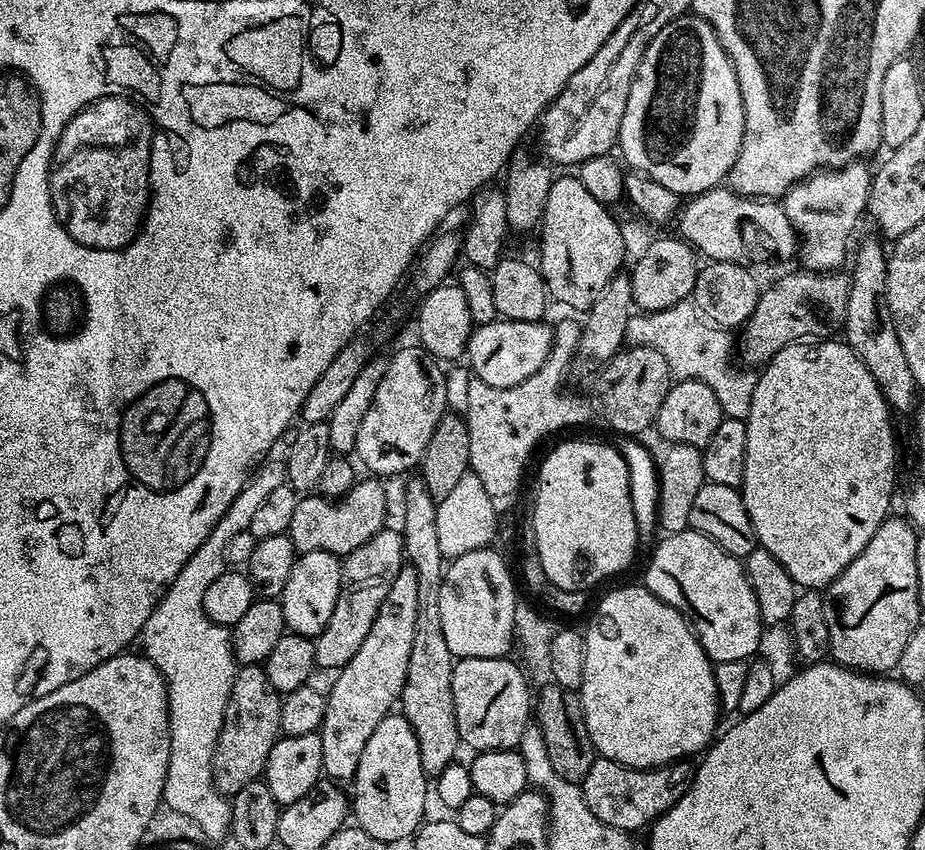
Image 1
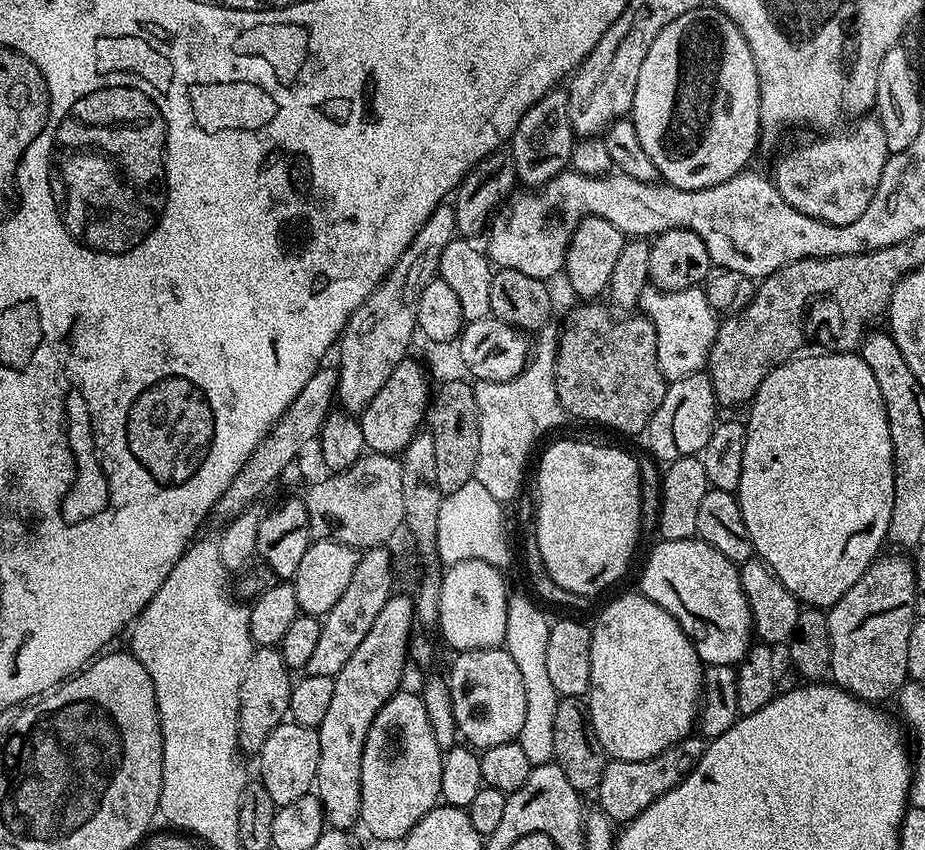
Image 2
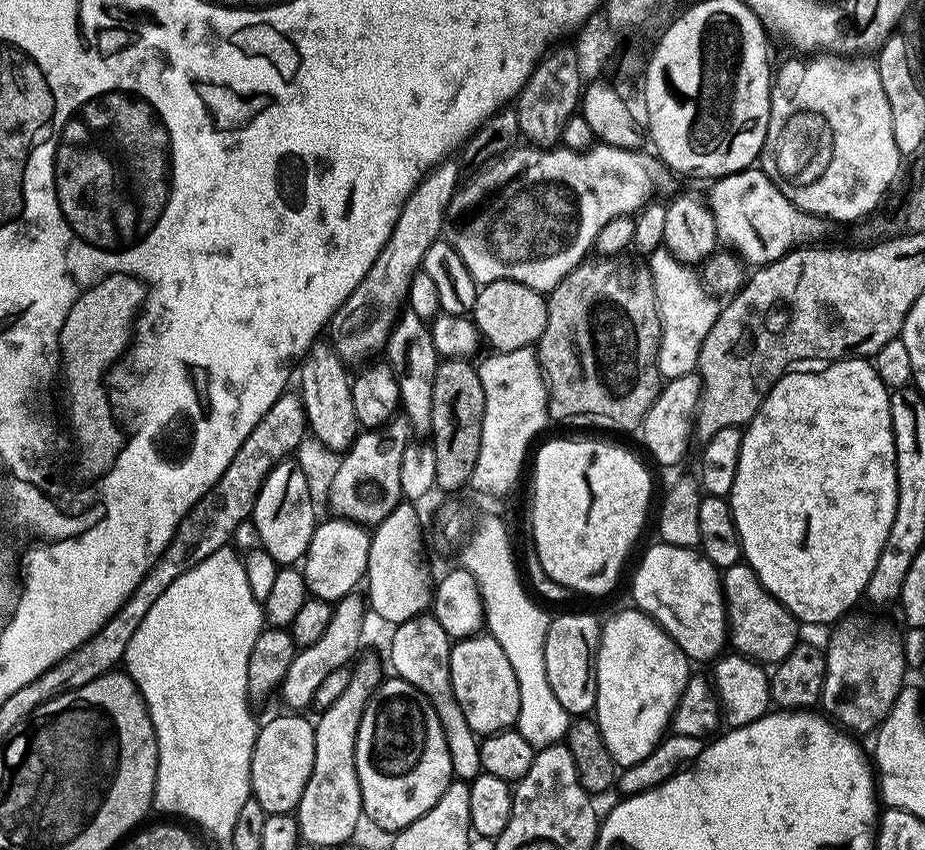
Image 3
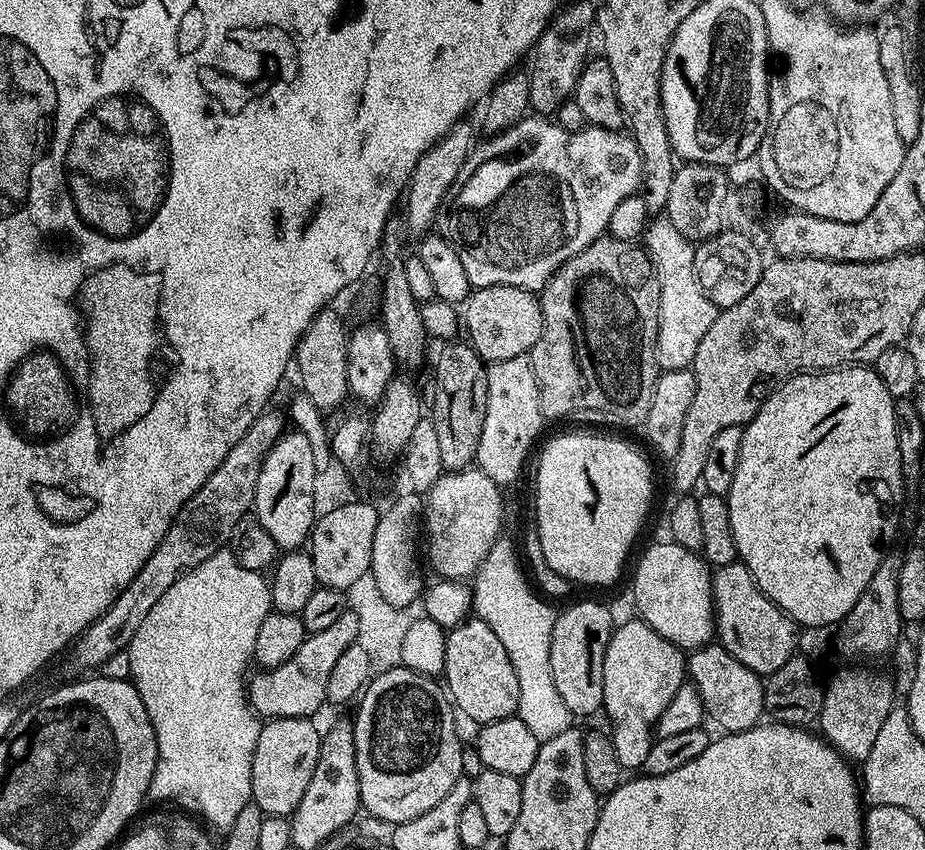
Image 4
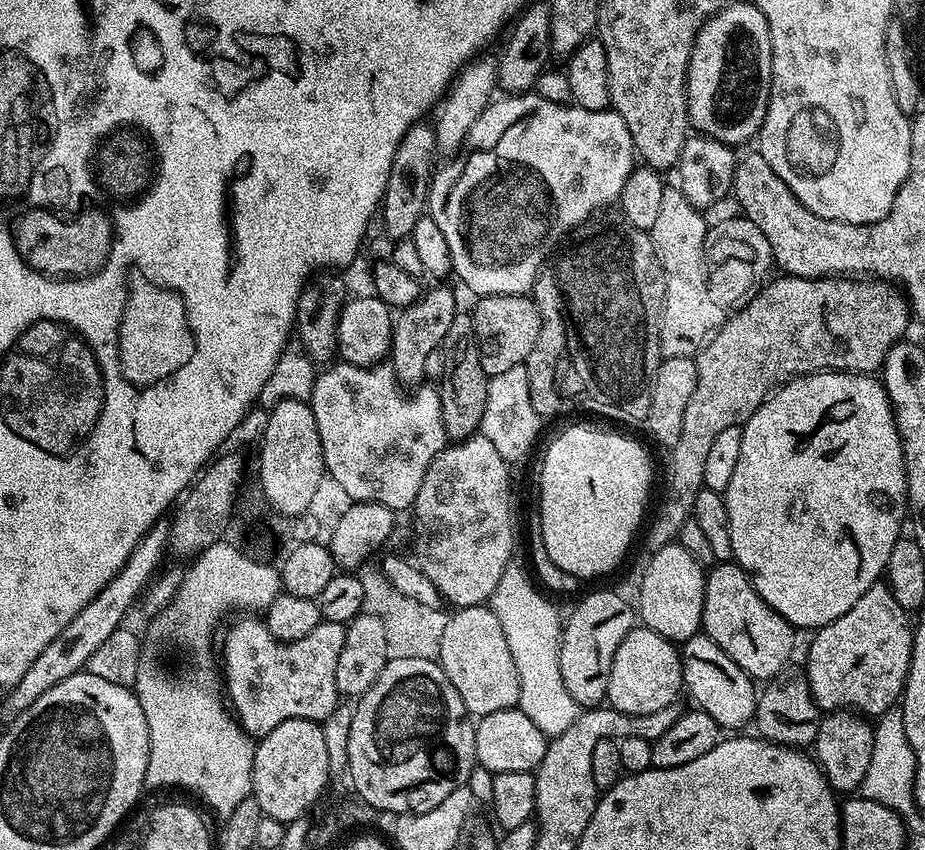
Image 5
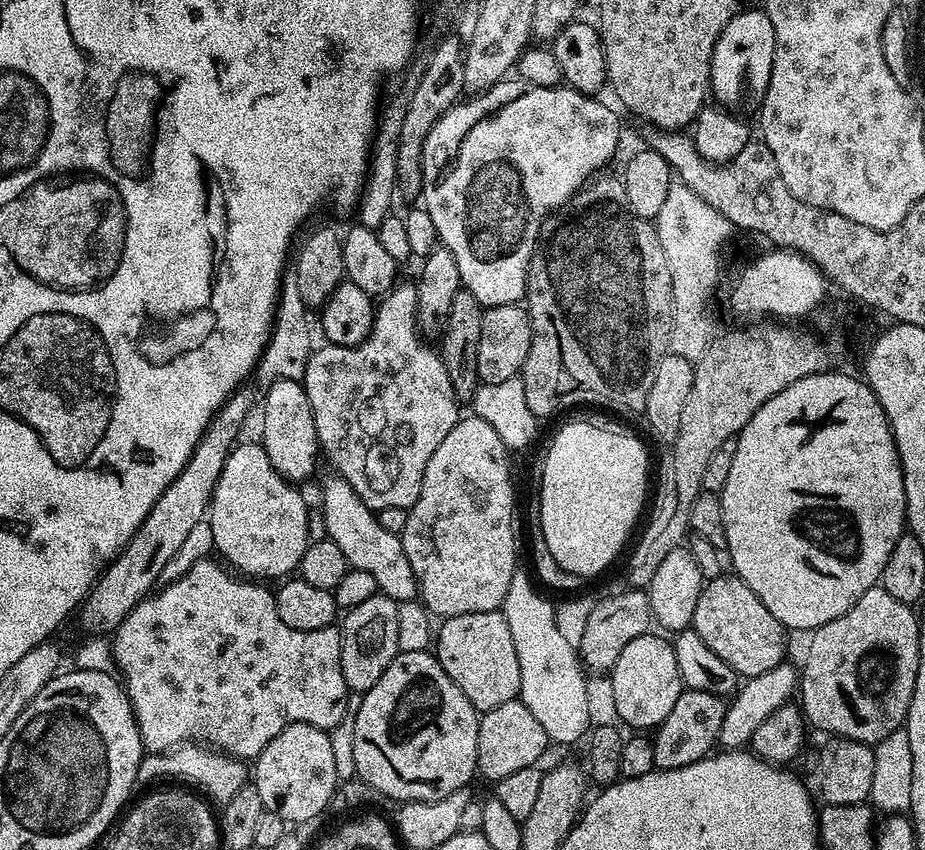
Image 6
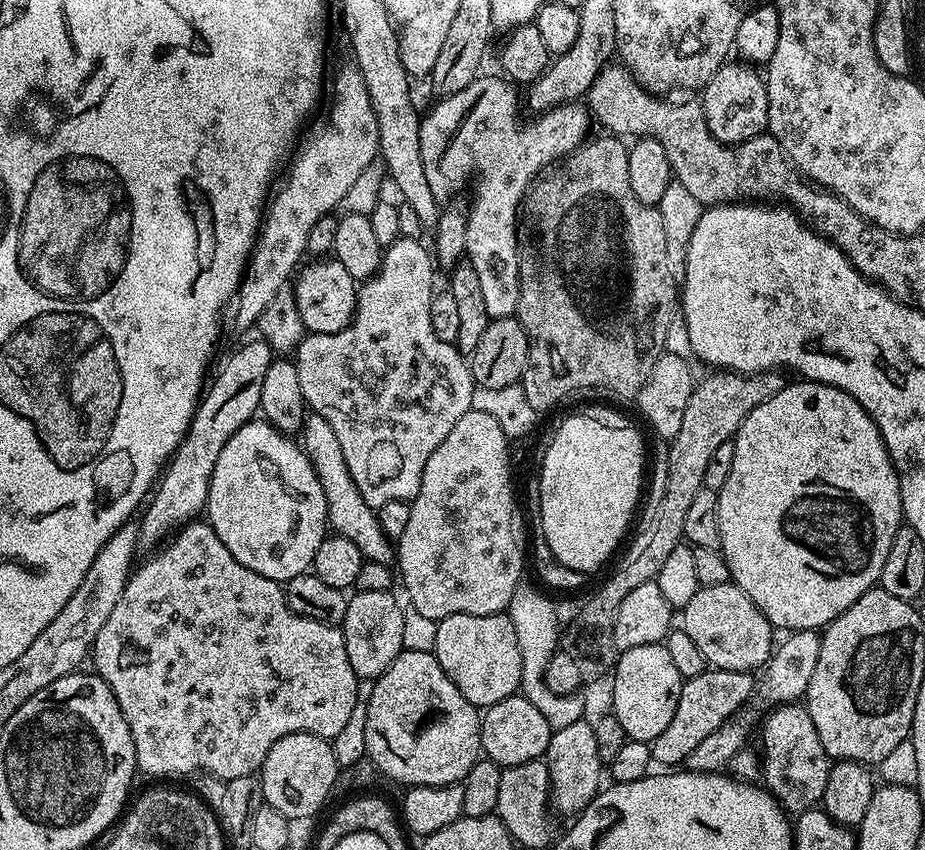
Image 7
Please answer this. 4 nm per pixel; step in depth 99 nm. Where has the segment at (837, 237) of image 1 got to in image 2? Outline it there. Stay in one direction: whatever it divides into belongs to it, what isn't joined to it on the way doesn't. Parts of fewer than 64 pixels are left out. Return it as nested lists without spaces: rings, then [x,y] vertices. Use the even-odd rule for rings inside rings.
[[[860,118],[848,127],[821,135],[824,136],[821,140],[796,148],[777,162],[776,176],[774,175],[776,189],[782,194],[785,202],[794,206],[794,210],[831,224],[845,224],[854,222],[854,218],[858,218],[858,214],[862,214],[862,210],[870,206],[870,198],[882,178],[882,170],[890,155],[886,146],[886,134],[876,118]]]

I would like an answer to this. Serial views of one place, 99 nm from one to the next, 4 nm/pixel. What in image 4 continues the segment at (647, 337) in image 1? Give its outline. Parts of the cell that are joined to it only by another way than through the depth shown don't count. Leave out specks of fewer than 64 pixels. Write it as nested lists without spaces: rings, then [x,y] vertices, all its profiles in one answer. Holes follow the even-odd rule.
[[[656,218],[649,223],[644,230],[642,244],[652,259],[652,267],[660,283],[656,363],[666,372],[688,368],[698,350],[698,344],[702,342],[706,330],[714,326],[718,315],[717,306],[699,284],[697,245],[686,239],[678,226],[674,226],[674,222],[667,218]]]

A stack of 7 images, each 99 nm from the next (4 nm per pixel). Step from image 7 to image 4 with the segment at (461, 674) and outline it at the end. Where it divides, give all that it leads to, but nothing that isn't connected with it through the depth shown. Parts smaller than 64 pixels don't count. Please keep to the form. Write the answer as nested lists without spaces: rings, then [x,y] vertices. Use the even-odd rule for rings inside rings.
[[[469,618],[465,620],[463,624],[458,625],[458,627],[451,629],[451,631],[447,633],[447,640],[445,642],[445,668],[442,676],[443,679],[448,679],[448,692],[452,695],[453,700],[451,703],[455,705],[457,709],[460,707],[470,719],[477,720],[477,725],[483,726],[490,722],[498,722],[507,716],[516,715],[516,707],[518,706],[518,674],[514,674],[514,666],[510,662],[510,654],[506,654],[506,646],[502,646],[502,642],[498,642],[498,634],[494,634],[494,630],[490,630],[490,626],[486,626],[484,620]]]

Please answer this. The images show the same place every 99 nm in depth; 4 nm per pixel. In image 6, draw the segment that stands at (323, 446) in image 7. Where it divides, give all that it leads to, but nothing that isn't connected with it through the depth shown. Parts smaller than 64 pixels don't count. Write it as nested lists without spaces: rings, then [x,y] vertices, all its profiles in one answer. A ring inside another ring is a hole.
[[[331,475],[325,478],[320,488],[320,512],[324,515],[327,539],[332,540],[342,554],[346,554],[349,568],[366,570],[366,574],[373,575],[377,589],[383,595],[397,602],[417,599],[416,579],[410,570],[406,550],[402,550],[399,535],[382,526],[379,515],[368,508],[362,498],[358,498],[354,486],[350,486],[344,476]]]

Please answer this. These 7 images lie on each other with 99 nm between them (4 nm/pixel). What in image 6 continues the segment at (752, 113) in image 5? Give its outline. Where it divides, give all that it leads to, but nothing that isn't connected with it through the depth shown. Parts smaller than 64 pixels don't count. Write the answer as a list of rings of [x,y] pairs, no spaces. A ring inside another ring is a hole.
[[[763,10],[737,11],[736,16],[726,22],[712,55],[710,92],[714,100],[716,96],[715,103],[740,114],[751,108],[752,111],[759,109],[770,82],[775,45],[774,26],[770,26],[770,18]]]

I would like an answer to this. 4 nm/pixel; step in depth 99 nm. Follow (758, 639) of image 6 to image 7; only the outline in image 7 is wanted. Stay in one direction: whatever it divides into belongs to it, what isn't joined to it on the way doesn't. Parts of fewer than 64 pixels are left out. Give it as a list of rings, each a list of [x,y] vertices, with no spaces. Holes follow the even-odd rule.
[[[729,582],[722,586],[700,587],[694,594],[694,598],[690,598],[690,602],[686,602],[686,606],[682,609],[682,616],[684,616],[682,631],[690,634],[694,646],[698,646],[698,650],[702,650],[705,665],[731,672],[752,674],[763,669],[768,659],[772,657],[774,651],[772,624],[762,614],[762,610],[758,610],[758,606],[754,606],[754,602],[750,602],[750,598],[746,598],[744,591],[736,584]]]

